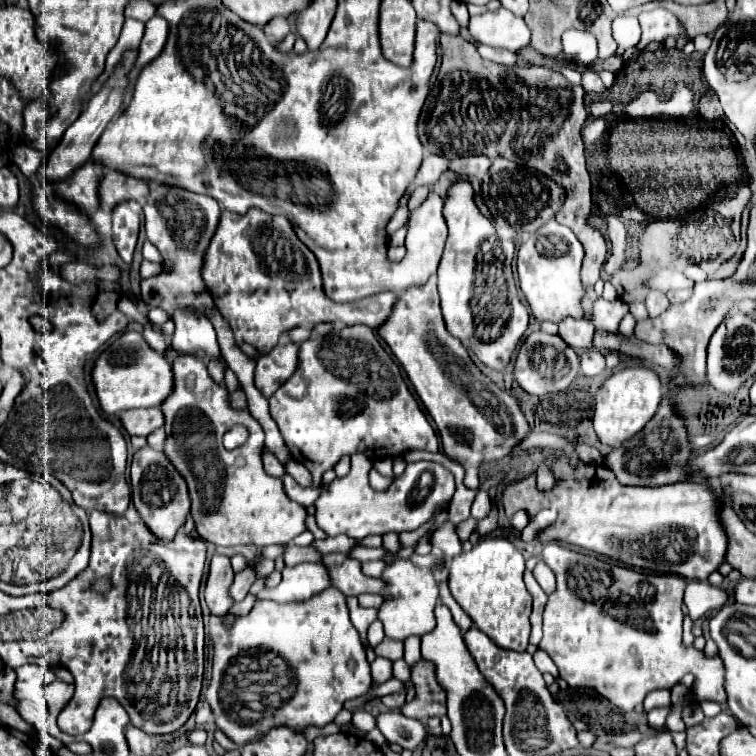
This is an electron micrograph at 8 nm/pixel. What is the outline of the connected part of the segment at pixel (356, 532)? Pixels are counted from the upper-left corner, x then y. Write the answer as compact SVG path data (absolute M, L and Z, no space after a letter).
M354 454L349 475L329 483L327 491L315 501L317 525L329 537L347 535L355 541L363 541L367 535L415 531L453 499L455 479L441 463L435 461L409 463L405 473L393 479L389 491L373 491L367 479L367 471L371 469L373 460L364 455Z

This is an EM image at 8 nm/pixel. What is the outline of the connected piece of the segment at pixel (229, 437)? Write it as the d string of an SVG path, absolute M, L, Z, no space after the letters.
M235 425L228 430L223 436L223 446L227 450L233 450L235 447L241 446L248 438L248 431L242 425Z

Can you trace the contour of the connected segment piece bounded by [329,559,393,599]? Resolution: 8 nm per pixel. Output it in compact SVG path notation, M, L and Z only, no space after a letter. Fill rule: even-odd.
M345 559L343 565L329 567L329 575L333 579L333 587L337 587L343 595L361 595L375 593L383 599L393 597L389 585L381 577L367 577L361 571L361 563L357 559Z

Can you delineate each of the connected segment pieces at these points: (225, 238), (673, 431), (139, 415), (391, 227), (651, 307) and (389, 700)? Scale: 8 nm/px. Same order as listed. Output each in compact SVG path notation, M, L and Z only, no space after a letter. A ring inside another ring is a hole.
M249 209L245 215L237 215L231 211L223 211L217 231L209 243L209 251L205 253L205 267L201 267L201 277L213 277L213 275L231 275L231 297L229 293L215 293L215 303L221 311L221 315L231 323L231 329L235 333L235 341L241 347L245 355L251 359L257 359L259 355L269 353L277 341L279 335L297 327L297 325L313 325L313 323L347 323L347 325L367 325L371 329L381 327L385 319L389 319L389 311L393 311L393 303L397 301L395 293L377 293L361 301L353 303L335 303L329 301L329 297L323 291L323 281L319 273L319 265L315 255L301 243L293 231L293 225L289 219L281 215L269 215L261 209ZM211 257L225 257L225 271L221 271L221 263L213 263Z
M663 397L659 411L653 421L645 425L637 437L623 443L623 447L617 447L607 455L607 465L617 475L617 479L623 485L645 485L645 487L659 487L669 485L675 481L685 479L685 463L691 459L687 431L683 427L683 421L673 413L671 397Z
M159 407L123 411L119 419L123 421L123 427L127 429L129 435L141 435L141 437L147 437L149 433L165 425L165 417Z
M407 203L397 209L397 213L391 217L391 221L389 221L389 225L387 225L387 231L389 231L389 233L395 233L397 229L401 229L401 227L407 223L407 211L409 211L409 209L407 209Z
M652 290L646 297L645 305L649 317L653 319L665 312L669 308L670 302L664 293Z
M403 689L403 691L399 691L399 693L391 693L391 695L387 695L387 697L383 697L381 701L383 701L383 705L387 707L387 709L399 709L403 703L405 703L405 695L407 695L407 691Z

